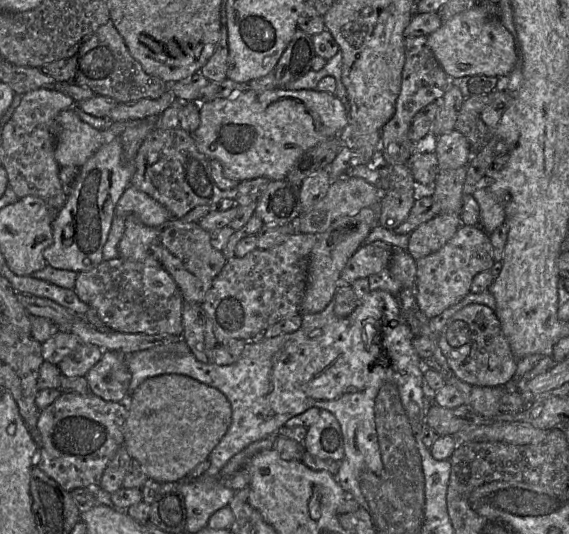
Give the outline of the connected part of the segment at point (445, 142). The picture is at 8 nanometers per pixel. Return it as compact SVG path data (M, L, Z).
M456 129L438 137L434 153L440 170L467 166L473 155L467 139Z

